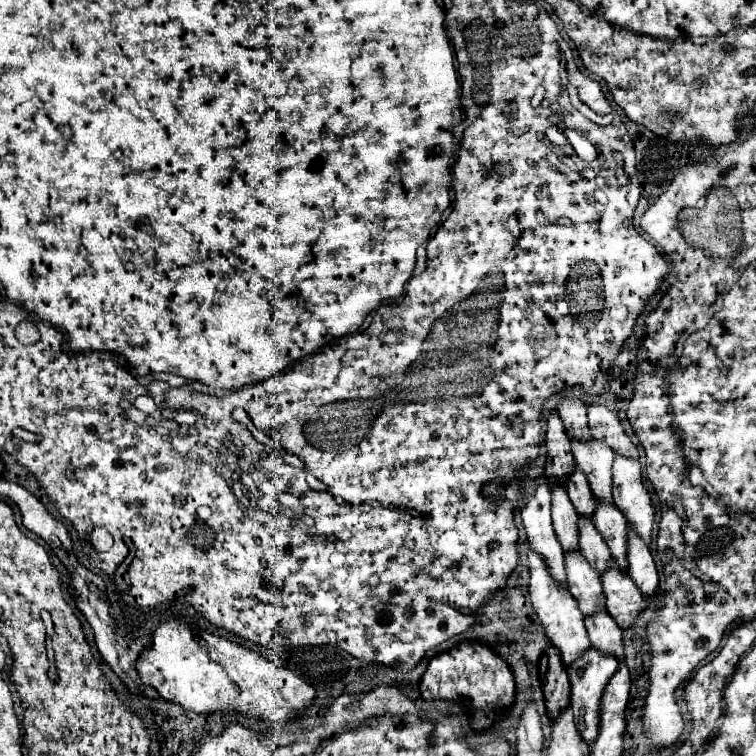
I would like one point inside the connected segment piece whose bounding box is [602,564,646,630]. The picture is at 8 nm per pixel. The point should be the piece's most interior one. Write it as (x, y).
(624, 601)

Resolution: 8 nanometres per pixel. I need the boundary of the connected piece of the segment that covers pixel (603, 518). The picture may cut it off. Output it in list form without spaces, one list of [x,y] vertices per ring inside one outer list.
[[[598,502],[596,514],[594,514],[594,526],[598,528],[598,532],[602,534],[602,538],[606,540],[612,558],[618,560],[618,564],[622,564],[622,568],[626,568],[626,518],[622,516],[622,512],[614,506],[614,504],[606,504],[606,502]]]

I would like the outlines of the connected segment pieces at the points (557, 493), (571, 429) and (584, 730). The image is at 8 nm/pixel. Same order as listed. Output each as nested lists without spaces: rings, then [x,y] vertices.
[[[560,484],[552,488],[552,520],[562,548],[578,548],[578,514]]]
[[[564,398],[560,402],[558,414],[562,418],[564,430],[570,440],[592,440],[588,422],[586,422],[586,406],[574,398]]]
[[[590,648],[588,652],[584,652],[570,668],[570,686],[572,686],[572,700],[570,700],[570,708],[574,712],[574,722],[578,732],[582,734],[582,738],[586,740],[586,744],[592,744],[598,736],[598,712],[600,712],[600,698],[602,692],[606,688],[606,684],[610,682],[610,676],[616,672],[618,668],[618,660],[614,656],[606,656],[594,648]]]

